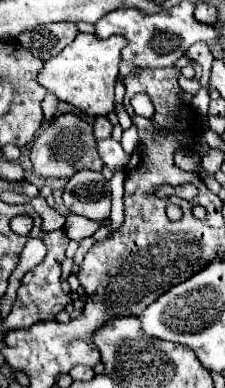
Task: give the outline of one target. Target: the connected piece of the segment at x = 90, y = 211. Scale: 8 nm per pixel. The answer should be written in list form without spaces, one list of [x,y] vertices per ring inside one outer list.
[[[80,171],[78,175],[72,175],[64,187],[62,197],[64,205],[76,215],[96,221],[110,217],[110,183],[102,173]]]

